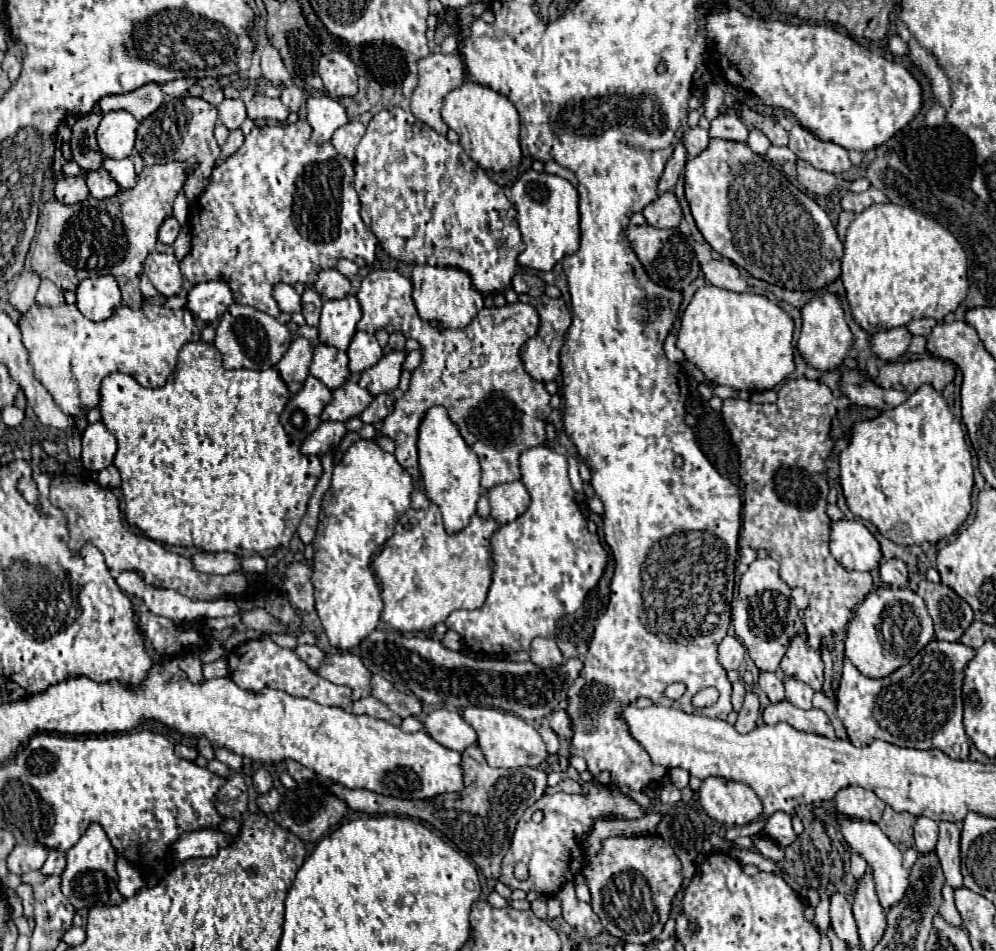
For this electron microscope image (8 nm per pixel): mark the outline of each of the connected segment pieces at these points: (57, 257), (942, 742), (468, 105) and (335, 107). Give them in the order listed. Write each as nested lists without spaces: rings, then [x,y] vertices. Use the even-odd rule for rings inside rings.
[[[168,162],[146,166],[130,192],[118,192],[118,196],[100,202],[94,198],[72,206],[60,204],[58,200],[46,202],[38,220],[36,244],[32,246],[32,270],[40,278],[48,278],[70,292],[74,292],[84,278],[114,276],[122,292],[122,302],[132,310],[140,310],[142,294],[138,284],[142,264],[156,248],[158,228],[162,220],[172,214],[172,202],[182,190],[184,178],[186,164]]]
[[[930,640],[918,656],[882,680],[862,676],[850,660],[844,660],[836,702],[848,740],[852,744],[870,744],[870,740],[880,738],[902,748],[940,748],[954,760],[966,760],[970,738],[962,724],[962,680],[964,668],[974,656],[974,648],[962,642]]]
[[[466,80],[460,88],[446,96],[442,120],[460,136],[460,146],[464,148],[464,152],[472,160],[476,160],[484,170],[504,172],[520,164],[522,152],[519,143],[519,114],[514,104],[500,92]]]
[[[310,96],[308,98],[308,122],[312,126],[312,142],[330,142],[332,134],[348,122],[346,110],[340,100],[332,96]]]

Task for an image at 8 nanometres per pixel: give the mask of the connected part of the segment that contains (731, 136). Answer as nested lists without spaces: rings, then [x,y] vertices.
[[[718,114],[710,122],[710,136],[712,138],[724,138],[724,140],[736,140],[746,142],[748,128],[742,124],[738,114]]]

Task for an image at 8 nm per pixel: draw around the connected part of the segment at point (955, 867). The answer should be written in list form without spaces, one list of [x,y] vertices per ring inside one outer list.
[[[938,822],[940,834],[936,844],[936,854],[940,858],[946,884],[952,888],[962,886],[962,874],[960,874],[960,832],[962,826],[956,822]]]

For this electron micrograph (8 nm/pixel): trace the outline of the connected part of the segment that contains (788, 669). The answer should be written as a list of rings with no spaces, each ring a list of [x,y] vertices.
[[[798,632],[784,658],[782,658],[782,674],[784,676],[794,676],[796,680],[808,684],[814,690],[822,690],[824,682],[824,662],[820,656],[820,648],[810,648],[806,642],[806,632]]]

